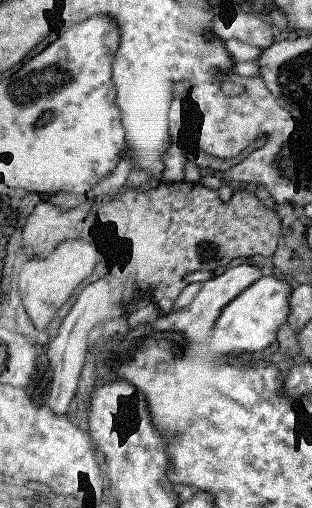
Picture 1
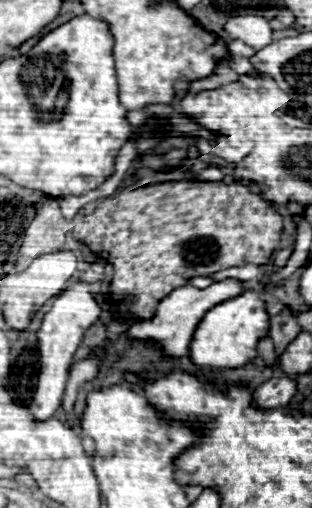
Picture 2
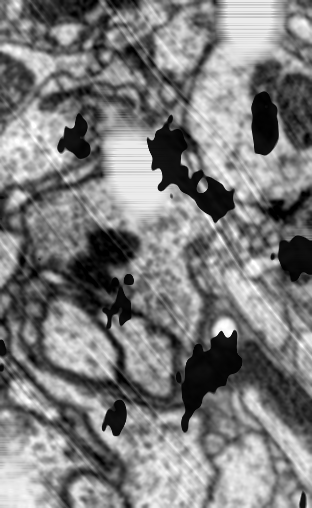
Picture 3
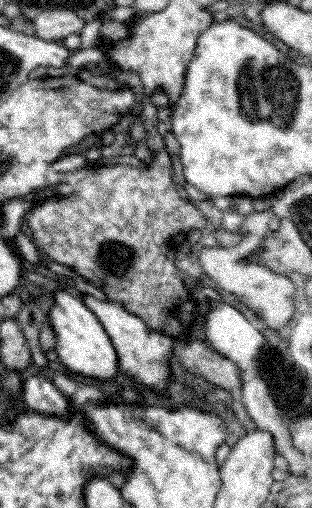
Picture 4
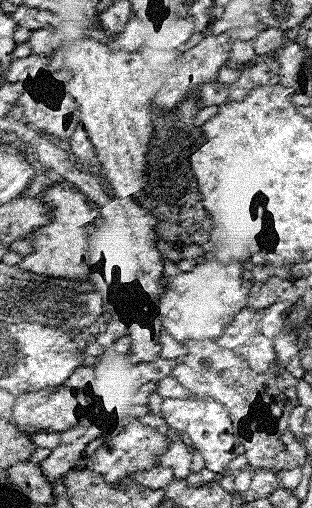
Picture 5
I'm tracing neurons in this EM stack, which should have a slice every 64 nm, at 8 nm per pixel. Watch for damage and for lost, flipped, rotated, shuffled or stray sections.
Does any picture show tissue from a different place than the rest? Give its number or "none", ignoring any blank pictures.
5

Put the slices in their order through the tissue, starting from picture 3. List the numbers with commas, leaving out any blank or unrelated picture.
3, 4, 2, 1

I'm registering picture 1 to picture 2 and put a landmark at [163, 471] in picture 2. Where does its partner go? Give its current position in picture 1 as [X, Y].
[162, 468]

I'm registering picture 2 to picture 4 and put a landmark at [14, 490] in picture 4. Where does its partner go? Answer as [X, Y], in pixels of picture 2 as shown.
[295, 481]

